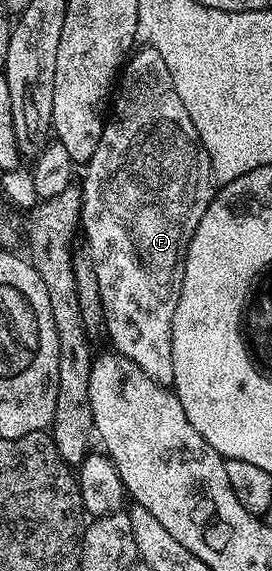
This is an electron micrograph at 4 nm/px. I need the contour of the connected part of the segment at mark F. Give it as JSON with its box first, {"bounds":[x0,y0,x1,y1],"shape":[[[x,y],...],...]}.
{"bounds":[81,47,213,386],"shape":[[[140,47],[124,63],[117,88],[113,100],[115,109],[110,109],[105,135],[100,138],[91,160],[85,164],[87,173],[81,183],[81,232],[84,237],[87,235],[86,251],[93,258],[97,282],[101,285],[105,336],[111,339],[110,347],[129,358],[129,362],[141,366],[153,382],[171,386],[175,383],[173,310],[177,310],[177,298],[181,298],[187,247],[213,195],[211,163],[197,134],[197,126],[193,126],[193,118],[189,118],[189,110],[185,110],[185,102],[181,102],[181,94],[177,94],[177,86],[173,86],[169,66],[165,66],[165,58],[161,58],[157,50]]]}

